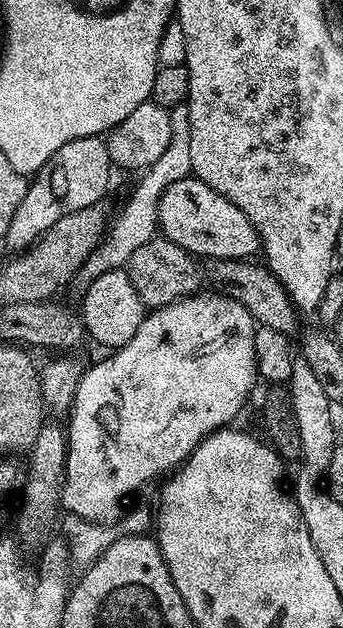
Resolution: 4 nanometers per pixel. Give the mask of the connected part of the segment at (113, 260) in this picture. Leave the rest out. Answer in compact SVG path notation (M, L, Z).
M188 103L180 104L169 109L171 118L171 142L167 144L167 150L157 161L144 173L145 176L133 188L133 194L125 204L121 217L116 217L112 228L104 240L97 245L92 256L85 261L83 272L86 277L92 278L103 274L112 268L125 268L129 263L131 254L143 246L143 242L154 239L158 235L159 225L157 222L157 207L161 201L163 190L171 186L171 182L188 180L193 176L191 166L191 110Z

